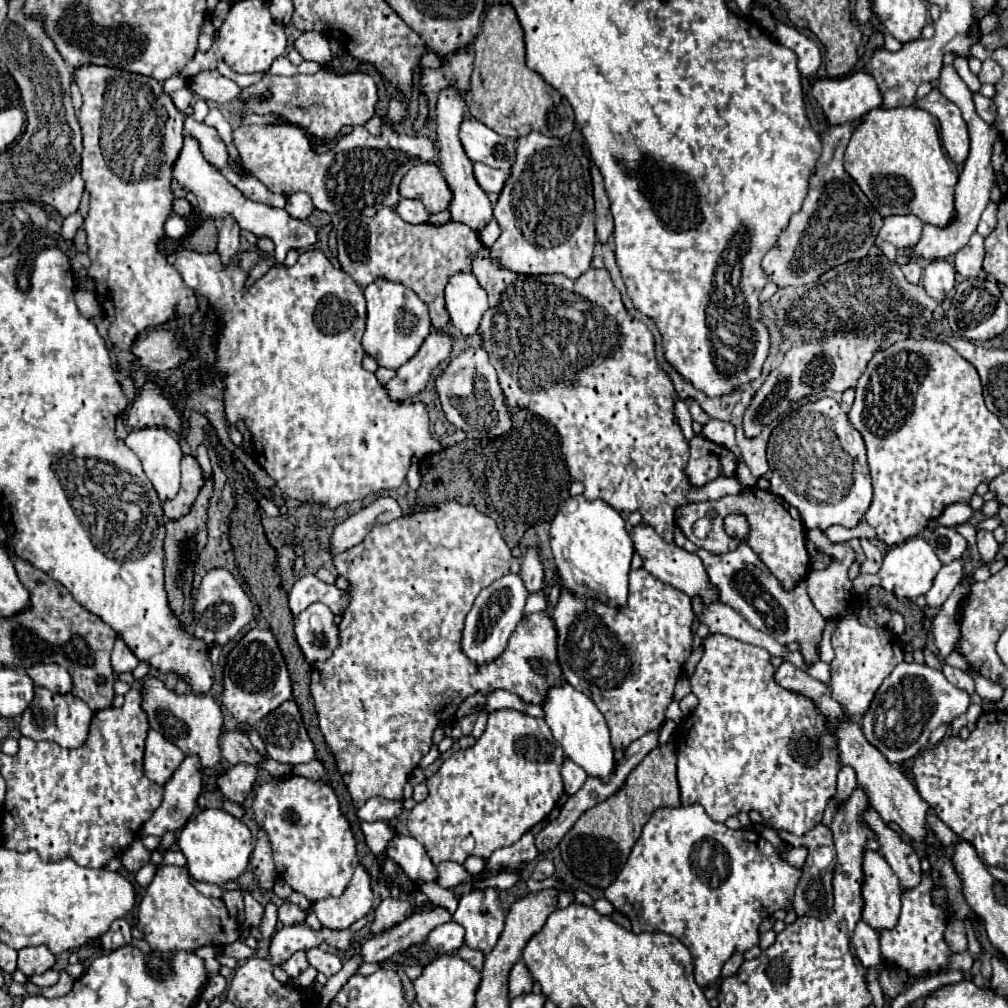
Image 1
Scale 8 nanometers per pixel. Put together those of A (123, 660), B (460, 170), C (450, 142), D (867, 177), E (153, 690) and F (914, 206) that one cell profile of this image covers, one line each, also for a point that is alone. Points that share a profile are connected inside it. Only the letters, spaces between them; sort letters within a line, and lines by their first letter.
A
B C
D F
E

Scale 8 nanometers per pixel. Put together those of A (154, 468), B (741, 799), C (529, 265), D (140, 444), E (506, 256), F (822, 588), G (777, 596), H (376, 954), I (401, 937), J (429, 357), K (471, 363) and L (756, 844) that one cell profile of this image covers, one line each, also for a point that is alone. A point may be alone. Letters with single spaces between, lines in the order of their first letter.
A D
B
C E
F
G
H I
J
K
L

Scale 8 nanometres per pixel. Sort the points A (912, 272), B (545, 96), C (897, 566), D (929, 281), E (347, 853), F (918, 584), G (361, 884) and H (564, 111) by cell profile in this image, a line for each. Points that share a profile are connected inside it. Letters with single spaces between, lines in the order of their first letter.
A
B H
C F
D
E
G

